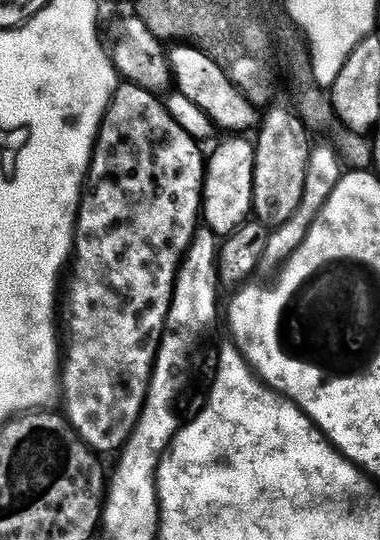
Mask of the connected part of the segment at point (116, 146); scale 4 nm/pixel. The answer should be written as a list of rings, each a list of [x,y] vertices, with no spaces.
[[[125,82],[119,83],[116,94],[112,98],[110,103],[110,109],[106,111],[106,116],[102,120],[102,125],[98,131],[98,138],[94,142],[94,157],[90,160],[90,174],[86,177],[85,185],[82,189],[82,203],[78,206],[78,223],[74,226],[74,251],[72,253],[72,268],[74,264],[74,284],[75,288],[71,290],[70,297],[66,300],[66,308],[70,311],[70,317],[66,320],[66,328],[64,324],[64,332],[70,337],[65,337],[64,340],[64,355],[60,360],[60,400],[62,396],[62,408],[67,422],[69,422],[71,428],[74,429],[76,435],[85,442],[95,454],[103,454],[102,452],[111,452],[111,454],[117,454],[121,452],[122,447],[128,442],[128,438],[132,434],[132,430],[136,426],[136,422],[140,418],[140,414],[144,410],[144,402],[148,398],[148,390],[150,389],[150,379],[154,373],[154,363],[158,357],[158,347],[161,346],[162,335],[166,331],[166,319],[168,318],[168,310],[172,306],[172,298],[174,297],[174,284],[178,281],[178,270],[182,266],[182,259],[186,256],[186,251],[190,248],[190,242],[194,237],[196,229],[199,227],[200,213],[202,212],[202,183],[206,181],[206,162],[207,157],[202,156],[202,148],[197,139],[188,134],[188,130],[184,130],[184,126],[180,126],[180,122],[176,122],[176,118],[172,118],[172,114],[168,114],[165,103],[155,93],[144,90],[140,86],[135,84],[128,84]]]

